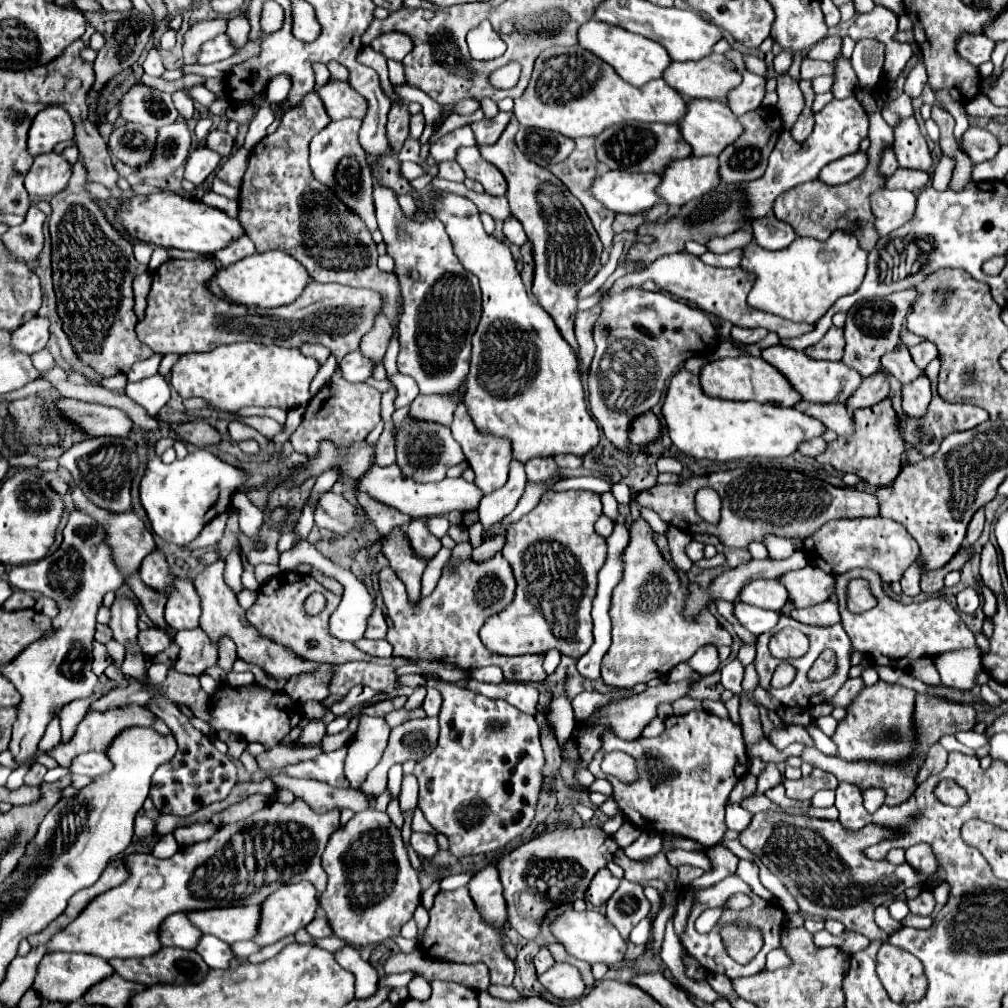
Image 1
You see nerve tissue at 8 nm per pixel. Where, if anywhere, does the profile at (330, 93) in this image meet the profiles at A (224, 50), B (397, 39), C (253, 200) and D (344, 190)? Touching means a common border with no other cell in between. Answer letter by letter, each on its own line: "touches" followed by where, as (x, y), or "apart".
A: apart
B: apart
C: touches (323, 105)
D: touches (346, 117)

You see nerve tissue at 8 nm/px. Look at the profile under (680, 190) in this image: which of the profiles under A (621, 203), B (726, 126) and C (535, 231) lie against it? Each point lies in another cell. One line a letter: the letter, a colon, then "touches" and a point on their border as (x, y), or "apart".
A: touches (656, 187)
B: touches (704, 155)
C: apart

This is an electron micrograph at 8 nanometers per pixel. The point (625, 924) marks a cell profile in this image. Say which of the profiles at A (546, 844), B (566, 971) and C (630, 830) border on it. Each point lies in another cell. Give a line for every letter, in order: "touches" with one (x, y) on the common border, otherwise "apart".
A: touches (630, 881)
B: apart
C: apart

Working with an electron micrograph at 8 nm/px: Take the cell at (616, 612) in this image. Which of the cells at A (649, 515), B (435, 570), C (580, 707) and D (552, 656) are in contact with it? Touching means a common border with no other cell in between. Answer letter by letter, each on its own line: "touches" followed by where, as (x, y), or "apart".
A: touches (648, 524)
B: apart
C: touches (630, 688)
D: apart

